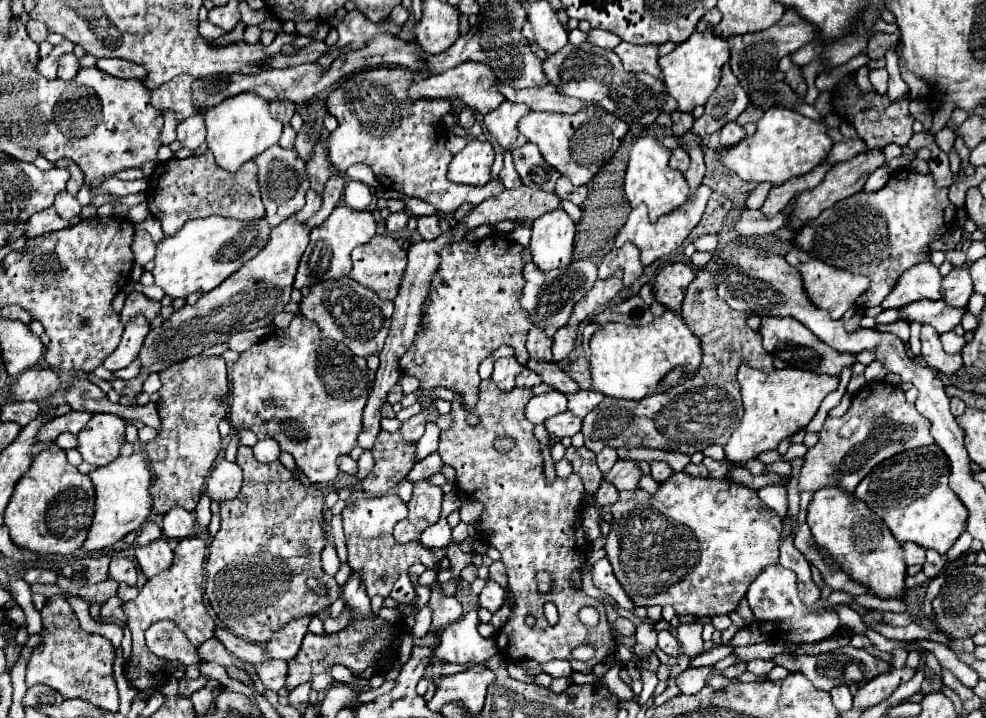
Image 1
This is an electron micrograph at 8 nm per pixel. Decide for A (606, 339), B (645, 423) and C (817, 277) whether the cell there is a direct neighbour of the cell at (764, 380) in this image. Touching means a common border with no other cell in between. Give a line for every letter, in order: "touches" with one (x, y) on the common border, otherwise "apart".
A: apart
B: touches (741, 402)
C: apart

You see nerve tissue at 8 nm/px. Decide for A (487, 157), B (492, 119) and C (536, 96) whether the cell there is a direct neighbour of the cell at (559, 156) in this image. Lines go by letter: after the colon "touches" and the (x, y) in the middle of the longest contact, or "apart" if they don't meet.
A: apart
B: touches (518, 129)
C: touches (560, 112)

